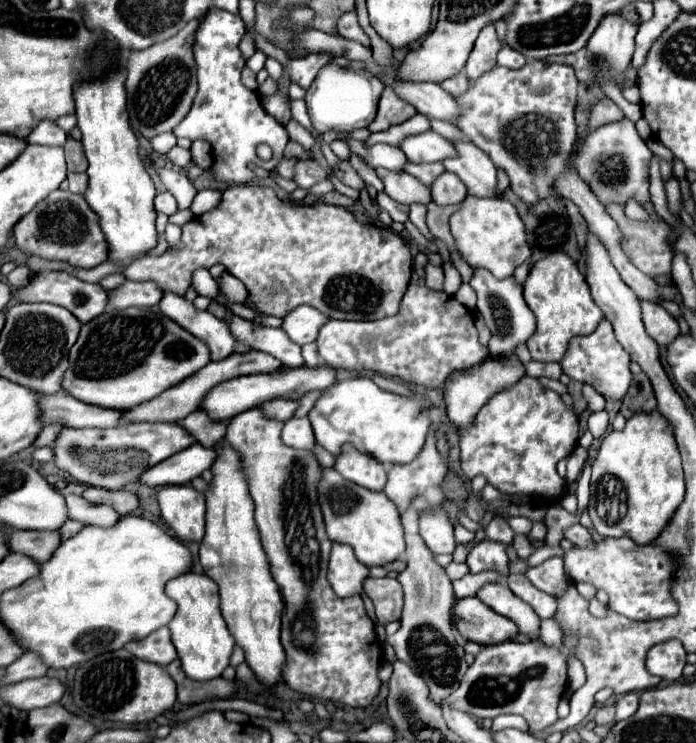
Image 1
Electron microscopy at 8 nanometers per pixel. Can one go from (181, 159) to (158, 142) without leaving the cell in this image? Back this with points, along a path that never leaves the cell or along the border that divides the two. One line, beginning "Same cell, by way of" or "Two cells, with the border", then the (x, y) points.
Two cells, with the border (165, 156), (166, 154), (168, 154), (168, 152), (170, 152), (172, 148), (174, 148), (174, 146), (177, 145)

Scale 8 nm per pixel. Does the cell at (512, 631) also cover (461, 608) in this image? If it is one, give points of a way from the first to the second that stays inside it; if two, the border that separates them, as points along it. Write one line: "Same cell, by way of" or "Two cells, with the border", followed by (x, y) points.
Same cell, by way of (487, 615)

